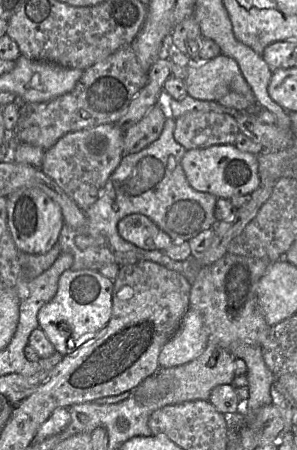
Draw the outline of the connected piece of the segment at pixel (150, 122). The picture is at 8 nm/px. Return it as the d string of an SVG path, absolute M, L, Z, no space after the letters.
M157 103L125 132L123 155L138 153L156 141L162 133L165 119L163 108Z

